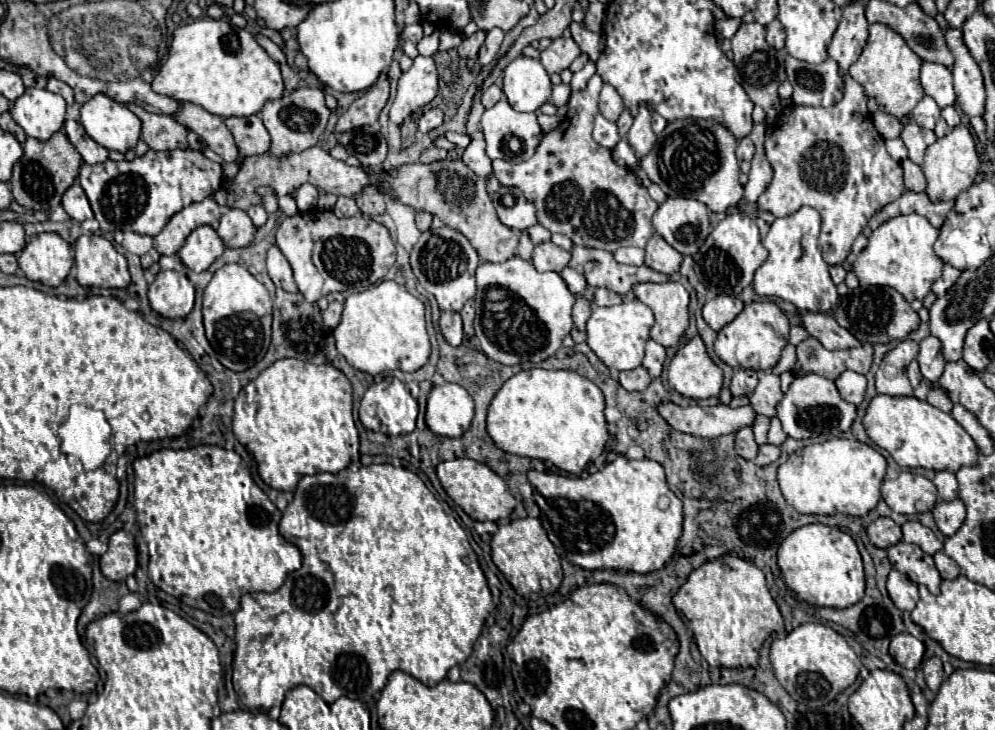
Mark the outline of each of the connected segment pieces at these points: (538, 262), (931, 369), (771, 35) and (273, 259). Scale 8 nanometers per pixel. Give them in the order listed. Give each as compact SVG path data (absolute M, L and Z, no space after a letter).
M545 241L545 243L539 243L535 245L533 249L533 265L537 271L561 271L563 267L567 267L571 255L569 251L553 245L551 241Z
M931 335L925 337L919 343L917 361L919 361L919 369L921 369L923 379L937 381L943 375L943 367L945 367L945 359L941 355L941 343L939 343L939 339L935 339Z
M775 19L775 21L771 21L767 25L767 43L771 47L775 47L775 49L783 49L785 47L785 31L783 31L779 19Z
M273 245L267 251L267 271L269 271L269 277L273 279L275 287L281 287L283 291L289 291L289 293L297 293L291 265L285 259L285 255L279 251L277 245Z

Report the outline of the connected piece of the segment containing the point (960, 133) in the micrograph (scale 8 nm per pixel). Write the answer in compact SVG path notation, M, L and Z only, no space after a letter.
M965 125L953 127L951 133L947 133L943 139L937 139L931 147L925 151L925 163L923 173L927 177L927 195L931 201L943 201L943 199L957 199L961 191L971 187L975 181L975 175L979 171L979 157L973 143L973 137Z

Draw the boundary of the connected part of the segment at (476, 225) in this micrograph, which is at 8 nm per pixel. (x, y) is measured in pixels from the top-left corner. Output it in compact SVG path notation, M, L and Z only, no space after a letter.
M445 159L435 161L433 165L403 165L399 173L391 175L389 179L401 203L413 207L415 211L423 209L431 215L439 215L445 225L461 231L471 241L471 245L479 251L479 257L491 263L503 263L515 255L519 245L519 231L509 229L499 221L483 179L469 171L462 160Z

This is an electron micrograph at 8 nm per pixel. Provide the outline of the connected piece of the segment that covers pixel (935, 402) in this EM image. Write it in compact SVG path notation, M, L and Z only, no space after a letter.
M937 385L929 387L927 403L933 405L933 407L937 407L937 409L941 409L941 411L945 411L945 413L951 413L951 409L953 409L953 403L951 403L947 391L943 387L937 387Z

